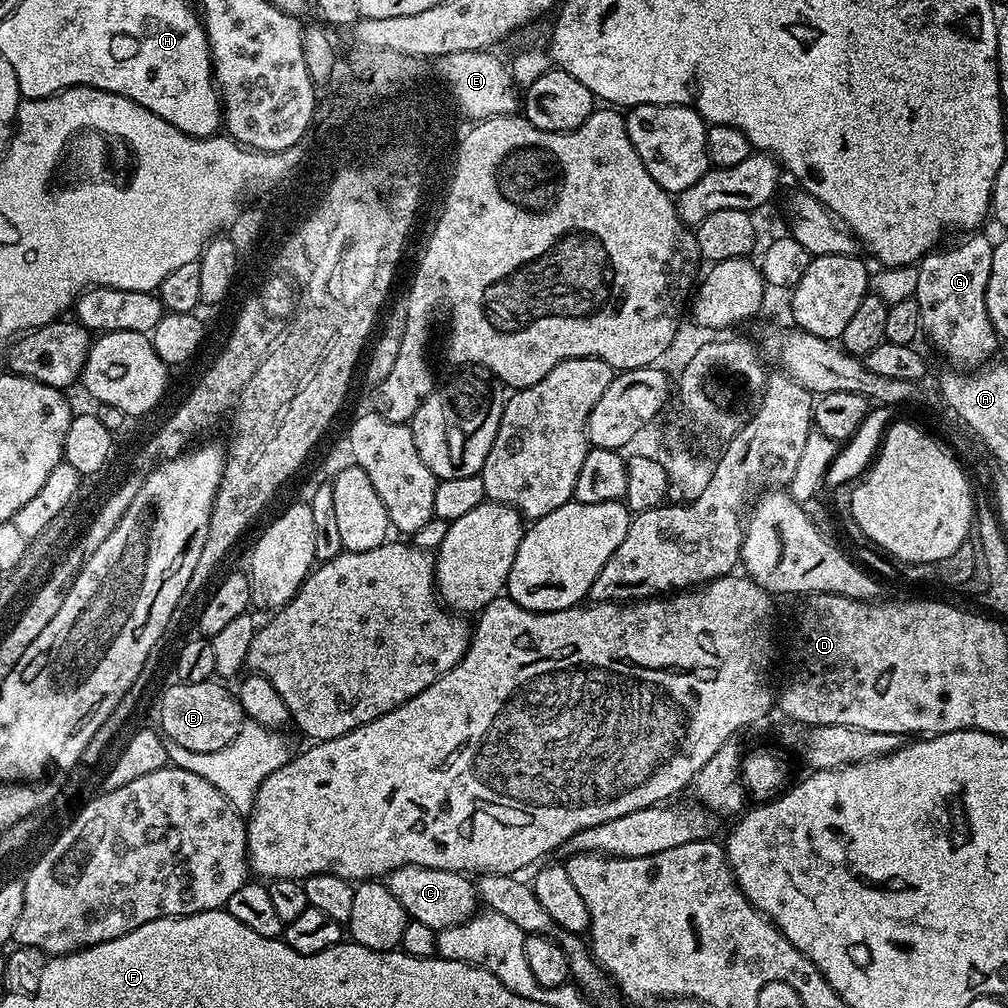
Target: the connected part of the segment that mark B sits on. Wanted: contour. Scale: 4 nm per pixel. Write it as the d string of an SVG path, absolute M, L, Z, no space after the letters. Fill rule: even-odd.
M216 678L189 684L172 682L160 696L159 731L171 743L186 746L191 752L209 752L230 746L238 730L242 730L246 717L237 693L233 689L231 692L224 684L227 683Z

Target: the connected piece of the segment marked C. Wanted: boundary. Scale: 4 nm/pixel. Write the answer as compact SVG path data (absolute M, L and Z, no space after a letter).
M402 866L388 873L386 883L390 894L394 894L398 902L402 902L411 919L437 930L458 926L475 916L478 911L476 885L463 872Z

